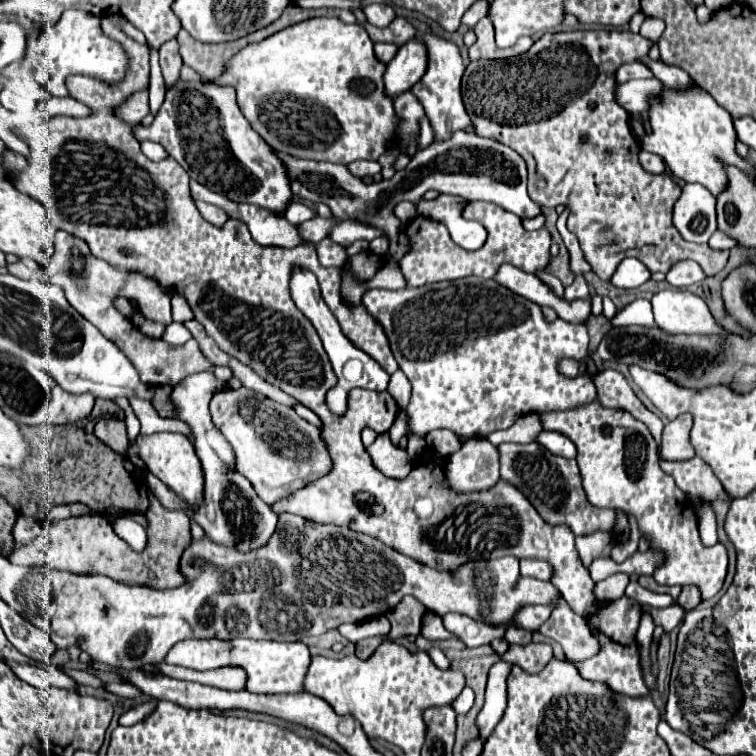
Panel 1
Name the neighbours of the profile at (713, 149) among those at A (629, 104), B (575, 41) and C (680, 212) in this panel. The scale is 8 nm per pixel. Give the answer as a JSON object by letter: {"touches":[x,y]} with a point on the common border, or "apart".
{"A":{"touches":[654,97]},"B":{"touches":[674,177]},"C":{"touches":[701,185]}}

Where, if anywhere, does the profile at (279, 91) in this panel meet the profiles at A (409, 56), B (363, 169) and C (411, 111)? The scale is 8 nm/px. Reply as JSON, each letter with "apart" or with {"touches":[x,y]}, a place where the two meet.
{"A":{"touches":[384,83]},"B":{"touches":[362,159]},"C":{"touches":[399,120]}}

